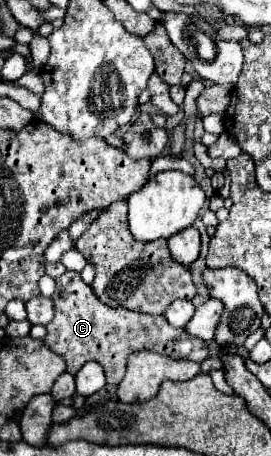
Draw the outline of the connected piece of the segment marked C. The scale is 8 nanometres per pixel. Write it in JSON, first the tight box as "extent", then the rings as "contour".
{"extent":[44,271,208,385],"contour":[[[66,271],[56,279],[56,291],[50,297],[54,301],[54,319],[46,325],[44,343],[54,353],[58,353],[68,367],[68,373],[76,375],[78,369],[88,363],[96,361],[104,367],[106,381],[110,385],[118,385],[126,371],[126,359],[134,351],[158,351],[174,359],[190,359],[202,363],[208,357],[208,345],[202,339],[188,335],[182,329],[170,327],[164,315],[148,315],[136,313],[128,309],[112,309],[98,301],[92,293],[92,287],[80,279],[80,273]]]}

